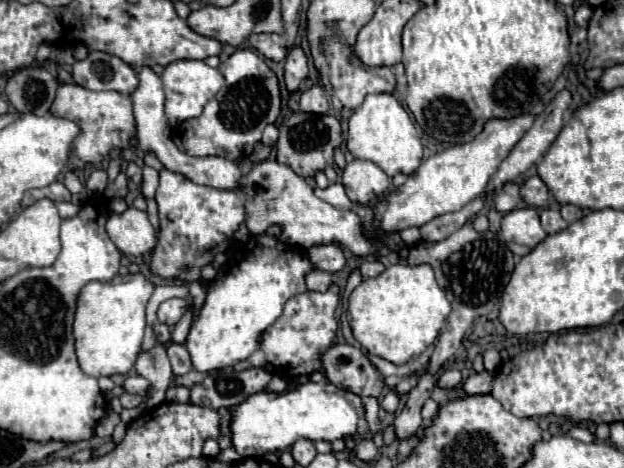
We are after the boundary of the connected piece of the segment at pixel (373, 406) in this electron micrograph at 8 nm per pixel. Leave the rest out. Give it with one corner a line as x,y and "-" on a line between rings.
365,398
363,400
363,406
365,406
365,420
369,424
369,430
371,434
379,434
379,402
375,398

